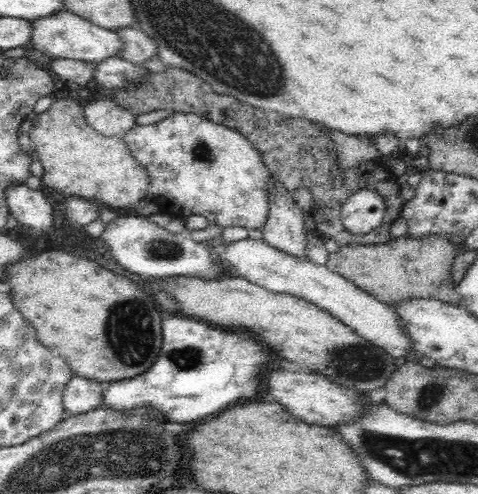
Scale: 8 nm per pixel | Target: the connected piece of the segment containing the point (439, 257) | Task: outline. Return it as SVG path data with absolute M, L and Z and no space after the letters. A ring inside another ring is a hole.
M406 234L384 243L339 245L337 251L327 254L325 265L384 304L410 299L438 299L458 305L461 299L456 284L447 279L448 269L457 254L456 241L447 240L442 235L411 238Z

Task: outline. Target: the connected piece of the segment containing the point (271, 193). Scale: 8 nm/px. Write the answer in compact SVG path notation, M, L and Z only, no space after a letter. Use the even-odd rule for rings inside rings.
M273 176L268 180L269 216L260 228L263 239L271 247L286 252L295 258L306 256L304 253L305 234L303 210L296 198L295 191L286 189L282 181Z

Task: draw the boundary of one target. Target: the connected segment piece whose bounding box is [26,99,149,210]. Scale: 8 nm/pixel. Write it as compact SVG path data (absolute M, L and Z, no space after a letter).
M66 99L53 102L48 110L37 114L26 134L42 165L44 190L52 190L60 194L60 198L84 197L114 210L125 210L144 199L149 188L149 173L134 161L125 144L104 138L90 128L76 102Z

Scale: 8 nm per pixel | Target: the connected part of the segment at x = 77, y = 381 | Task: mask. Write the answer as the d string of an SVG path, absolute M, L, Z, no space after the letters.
M72 375L65 391L62 392L62 404L67 416L76 416L98 408L101 404L104 385L83 377Z

